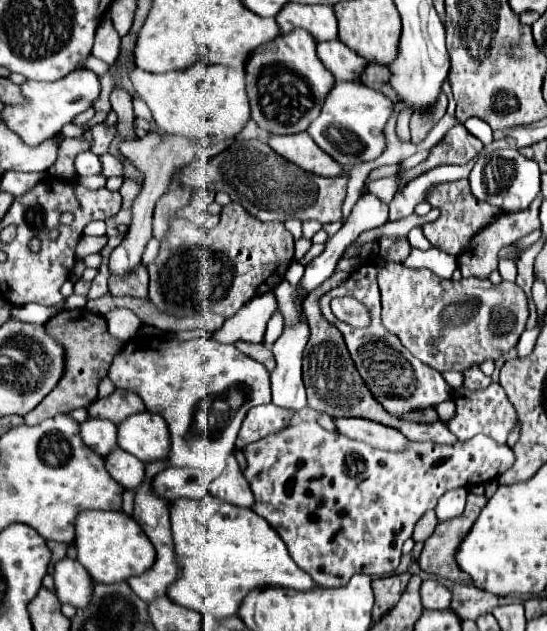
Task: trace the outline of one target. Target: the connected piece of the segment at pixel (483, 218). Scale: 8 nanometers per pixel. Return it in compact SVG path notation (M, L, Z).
M465 178L455 180L455 182L445 182L445 184L437 184L433 186L425 200L433 206L439 208L439 218L435 222L429 222L423 226L423 234L425 238L431 242L433 248L439 248L447 254L459 254L461 246L465 246L471 236L475 236L475 232L479 232L483 226L487 226L489 222L495 220L495 216L499 214L499 208L493 208L481 200L477 200L471 192L469 192L469 182Z

